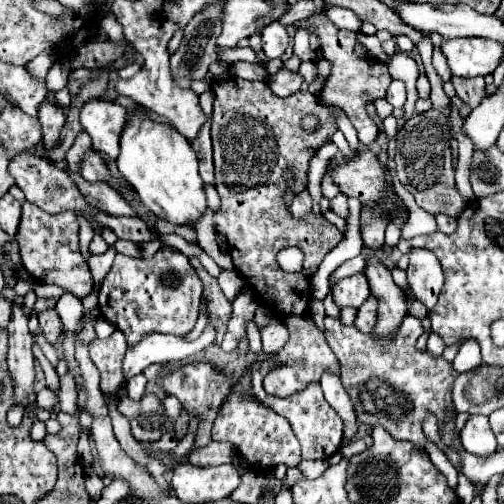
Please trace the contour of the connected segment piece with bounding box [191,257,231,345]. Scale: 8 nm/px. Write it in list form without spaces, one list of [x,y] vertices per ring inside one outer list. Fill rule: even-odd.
[[[195,257],[191,259],[191,265],[199,273],[199,279],[203,281],[203,287],[205,287],[203,295],[207,297],[207,305],[209,305],[209,321],[215,323],[215,327],[217,327],[217,339],[215,339],[215,343],[219,345],[223,341],[225,331],[227,331],[227,321],[231,319],[231,301],[223,295],[221,287],[217,285],[217,279],[211,277],[201,267],[201,263]]]

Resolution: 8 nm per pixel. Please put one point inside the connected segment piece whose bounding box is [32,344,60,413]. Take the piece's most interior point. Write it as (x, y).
(52, 379)

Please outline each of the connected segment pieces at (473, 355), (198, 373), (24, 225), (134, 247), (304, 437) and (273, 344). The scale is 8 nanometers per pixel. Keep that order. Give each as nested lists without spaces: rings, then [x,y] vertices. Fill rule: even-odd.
[[[467,341],[465,345],[461,345],[461,349],[453,361],[453,367],[457,373],[467,373],[467,371],[473,371],[475,367],[479,367],[481,363],[483,361],[481,361],[477,341]]]
[[[201,361],[201,363],[187,363],[187,365],[181,365],[175,371],[163,373],[161,387],[163,387],[165,395],[175,395],[181,401],[181,405],[189,413],[189,417],[199,419],[193,447],[199,449],[199,447],[209,445],[211,443],[211,425],[213,425],[215,417],[219,415],[219,409],[223,407],[223,403],[227,401],[227,397],[231,395],[231,389],[233,389],[231,377],[227,377],[225,373],[215,371],[215,367],[211,363]]]
[[[23,203],[23,215],[17,231],[17,247],[25,269],[39,283],[55,283],[77,297],[85,297],[93,289],[93,277],[79,251],[79,223],[73,211],[49,215],[33,203]]]
[[[118,239],[114,244],[117,253],[122,253],[133,258],[141,258],[141,253],[138,245],[131,241]]]
[[[263,359],[263,361],[255,361],[251,367],[249,367],[249,373],[251,373],[251,395],[261,403],[261,405],[267,405],[269,409],[275,409],[275,413],[287,417],[287,421],[291,423],[291,429],[295,431],[297,439],[301,441],[301,457],[303,459],[309,459],[309,461],[315,461],[315,459],[327,459],[331,457],[341,441],[343,441],[343,423],[339,419],[339,415],[335,413],[335,409],[331,409],[331,405],[327,405],[325,397],[323,397],[323,391],[321,389],[305,389],[301,393],[295,393],[287,399],[279,399],[279,397],[271,397],[265,393],[263,389],[263,379],[265,375],[275,367],[275,361],[273,359]]]
[[[273,321],[261,329],[261,339],[263,339],[263,353],[273,355],[279,353],[287,343],[289,331],[281,321]]]

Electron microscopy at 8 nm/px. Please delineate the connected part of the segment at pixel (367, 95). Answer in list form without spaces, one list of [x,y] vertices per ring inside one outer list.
[[[323,13],[313,15],[309,19],[303,19],[303,21],[297,21],[297,23],[293,23],[293,27],[305,29],[307,33],[315,33],[319,37],[319,49],[321,49],[323,57],[331,63],[331,75],[327,77],[327,85],[319,93],[319,101],[341,107],[347,113],[353,127],[357,129],[359,141],[363,145],[373,143],[377,139],[379,131],[377,131],[375,121],[367,115],[365,105],[369,101],[385,97],[385,91],[391,83],[391,75],[387,71],[387,65],[373,61],[371,57],[357,57],[353,51],[355,43],[357,43],[357,35],[353,31],[347,31],[347,29],[337,29]]]

